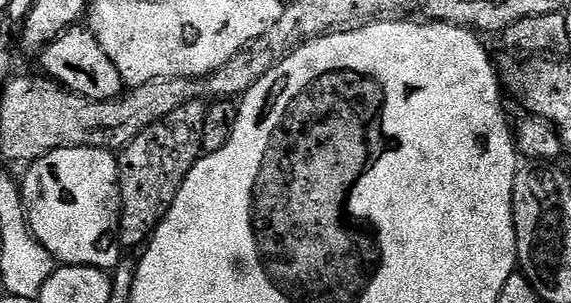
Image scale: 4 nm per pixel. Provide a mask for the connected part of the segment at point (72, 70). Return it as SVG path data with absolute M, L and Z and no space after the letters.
M78 24L64 30L56 40L40 51L39 58L42 68L45 69L42 71L72 94L91 100L111 102L114 98L121 97L126 89L127 82L122 78L119 68L115 68L111 56L103 52L97 37L84 25Z

